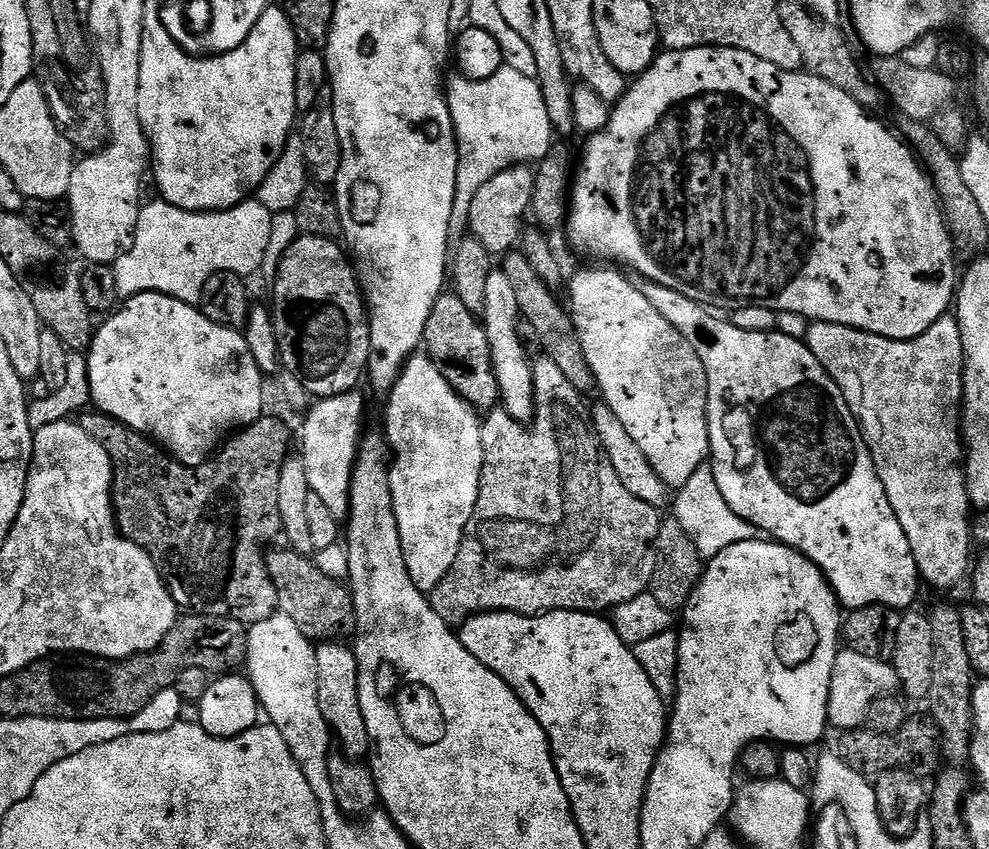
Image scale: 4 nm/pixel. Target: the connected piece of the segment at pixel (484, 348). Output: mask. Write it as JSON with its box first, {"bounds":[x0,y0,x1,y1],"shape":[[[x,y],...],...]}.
{"bounds":[423,291,500,410],"shape":[[[455,291],[437,296],[425,320],[423,347],[453,390],[477,410],[497,407],[500,388],[496,384],[496,371],[492,369],[492,351],[483,323],[468,309],[468,304]]]}

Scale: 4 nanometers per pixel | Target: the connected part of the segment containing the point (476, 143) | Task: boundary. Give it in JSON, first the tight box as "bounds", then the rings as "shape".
{"bounds":[446,66,554,212],"shape":[[[507,66],[485,80],[468,80],[459,74],[453,76],[446,84],[446,99],[452,129],[456,132],[456,150],[460,153],[454,207],[464,212],[464,208],[470,208],[468,200],[474,200],[484,184],[495,180],[499,172],[549,155],[554,129],[546,114],[540,85],[533,77],[518,74],[518,70]]]}

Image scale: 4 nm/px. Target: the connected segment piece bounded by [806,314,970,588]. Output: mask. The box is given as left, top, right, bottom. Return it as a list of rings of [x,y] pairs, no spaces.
[[[943,316],[913,340],[891,340],[841,324],[812,322],[806,343],[842,390],[860,425],[923,583],[954,587],[970,568],[970,501],[962,439],[964,346],[956,316]]]

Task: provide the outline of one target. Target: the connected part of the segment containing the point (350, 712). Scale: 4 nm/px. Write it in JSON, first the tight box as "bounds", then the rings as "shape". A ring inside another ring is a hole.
{"bounds":[316,642,369,762],"shape":[[[320,642],[316,649],[316,673],[318,674],[318,706],[324,715],[331,735],[340,743],[345,757],[360,762],[369,755],[366,718],[362,718],[362,706],[358,698],[358,662],[355,651],[344,642]]]}

